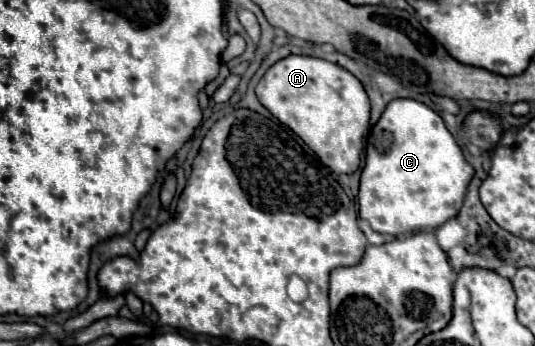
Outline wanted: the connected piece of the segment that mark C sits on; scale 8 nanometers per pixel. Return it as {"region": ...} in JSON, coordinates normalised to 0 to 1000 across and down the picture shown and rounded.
{"region":[[[735,286],[693,373],[693,390],[712,384],[708,425],[716,425],[716,442],[701,431],[693,396],[671,540],[671,616],[690,627],[693,662],[746,679],[813,662],[847,633],[865,592],[888,488],[869,465],[828,344],[787,292]]]}

